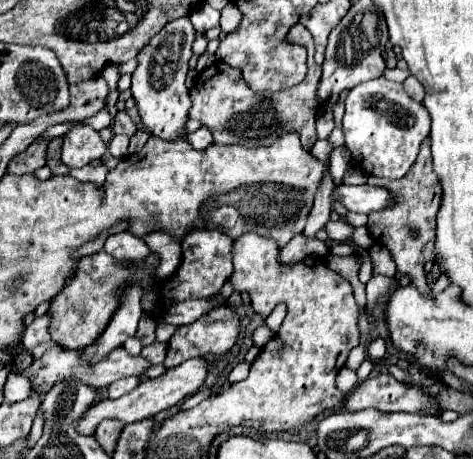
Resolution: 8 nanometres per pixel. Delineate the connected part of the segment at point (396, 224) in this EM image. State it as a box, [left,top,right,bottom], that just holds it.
[366,138,442,292]

